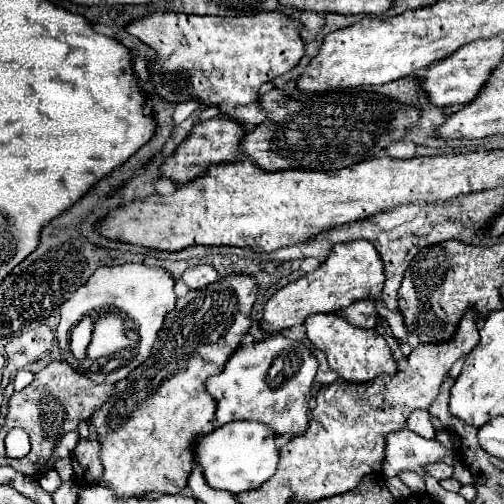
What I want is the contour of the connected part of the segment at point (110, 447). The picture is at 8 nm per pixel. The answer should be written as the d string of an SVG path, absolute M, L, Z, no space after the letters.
M228 275L204 289L188 291L176 301L176 309L166 315L148 361L136 367L126 379L114 383L114 393L90 417L100 443L100 461L104 465L104 473L100 477L102 481L98 481L98 485L124 499L144 497L150 493L180 493L192 471L194 459L190 457L190 445L194 437L214 429L214 401L206 397L204 381L210 375L220 373L230 355L240 347L240 339L250 329L250 311L254 299L256 281L252 277Z

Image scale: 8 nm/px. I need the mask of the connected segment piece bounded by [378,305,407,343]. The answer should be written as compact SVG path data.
M378 305L378 313L387 320L390 325L391 330L393 331L394 336L401 343L406 338L407 334L404 329L404 321L401 314L392 313L387 307L382 307L382 305Z

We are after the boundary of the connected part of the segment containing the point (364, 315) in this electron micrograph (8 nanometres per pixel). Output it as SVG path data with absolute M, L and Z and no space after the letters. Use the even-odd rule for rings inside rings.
M362 299L362 301L354 301L352 305L336 311L338 317L346 319L348 323L362 327L362 329L374 329L376 321L378 321L378 313L374 309L372 299Z

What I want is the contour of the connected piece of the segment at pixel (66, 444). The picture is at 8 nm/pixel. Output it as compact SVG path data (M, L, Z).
M78 429L66 433L66 435L60 439L60 443L56 445L56 457L70 457L70 453L74 451L74 447L76 447L78 441L80 441Z

